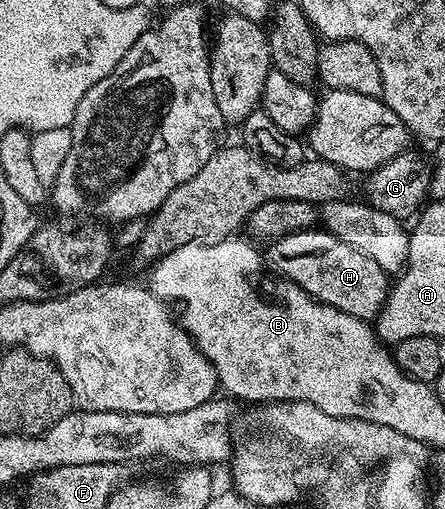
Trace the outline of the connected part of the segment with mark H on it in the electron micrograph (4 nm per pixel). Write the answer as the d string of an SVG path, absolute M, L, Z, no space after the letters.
M320 227L303 229L277 237L266 249L266 265L285 281L292 281L316 301L346 311L369 323L375 322L384 309L390 288L389 274L370 255L362 255L350 243L342 243L333 233Z

